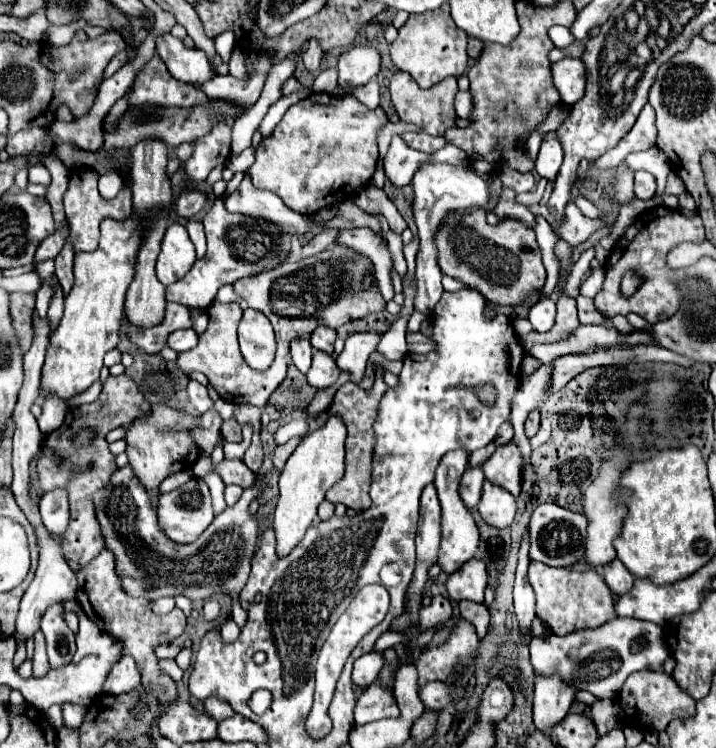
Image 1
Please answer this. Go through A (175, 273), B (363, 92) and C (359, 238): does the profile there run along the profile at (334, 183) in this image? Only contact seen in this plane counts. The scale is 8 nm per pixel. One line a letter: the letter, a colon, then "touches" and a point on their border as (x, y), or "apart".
A: apart
B: touches (362, 102)
C: apart

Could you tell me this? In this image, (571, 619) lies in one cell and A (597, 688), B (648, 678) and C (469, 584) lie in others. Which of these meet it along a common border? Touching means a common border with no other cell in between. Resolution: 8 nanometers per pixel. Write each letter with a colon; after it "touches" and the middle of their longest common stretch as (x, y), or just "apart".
A: touches (582, 629)
B: apart
C: apart

